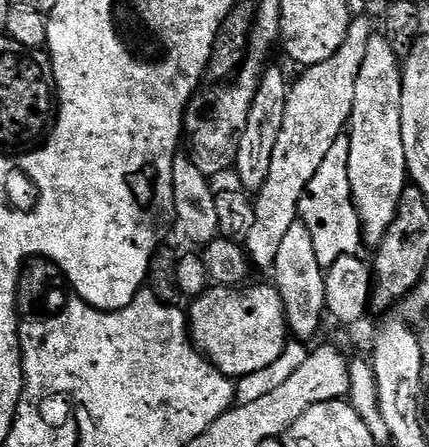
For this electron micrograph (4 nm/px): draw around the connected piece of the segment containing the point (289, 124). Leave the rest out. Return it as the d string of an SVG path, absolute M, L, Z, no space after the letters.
M366 16L351 19L348 26L348 34L344 38L344 42L340 46L340 50L336 50L336 54L332 54L332 58L328 58L319 64L311 64L305 69L306 72L298 81L289 85L286 94L286 109L284 110L284 126L280 130L280 138L276 138L276 150L272 150L272 167L268 170L268 182L264 182L264 186L253 197L254 209L256 210L256 219L252 225L252 230L248 234L248 238L244 241L246 255L250 257L250 263L255 269L266 268L266 270L273 269L276 262L276 254L279 253L279 247L282 244L284 237L287 236L287 231L291 229L292 224L300 220L300 209L302 206L302 197L306 195L312 178L316 178L316 170L320 170L320 162L324 162L324 158L328 154L328 150L332 150L332 142L336 142L338 136L343 135L344 129L349 125L350 115L352 114L352 102L356 102L356 78L360 75L360 66L364 63L364 52L368 50L368 42L376 35L376 28L370 25L370 20Z

